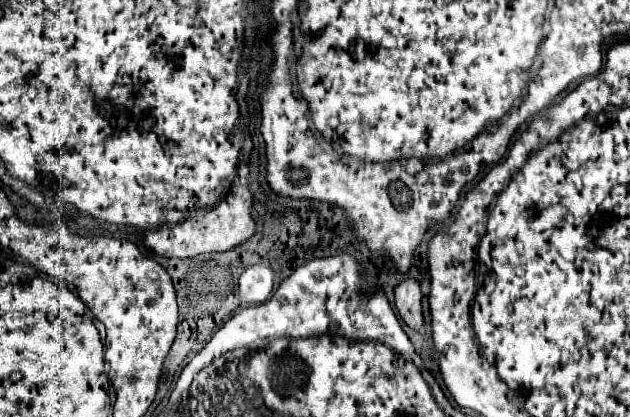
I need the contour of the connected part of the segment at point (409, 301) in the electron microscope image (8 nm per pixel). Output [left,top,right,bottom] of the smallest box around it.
[394,275,422,329]

